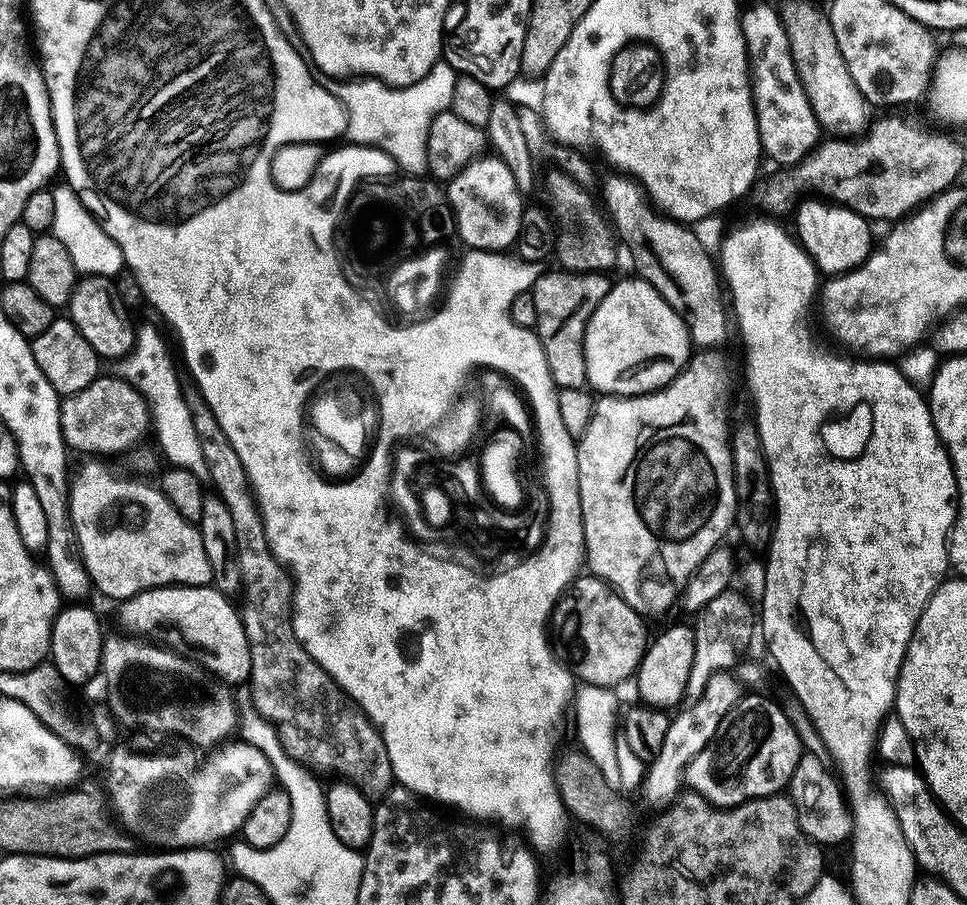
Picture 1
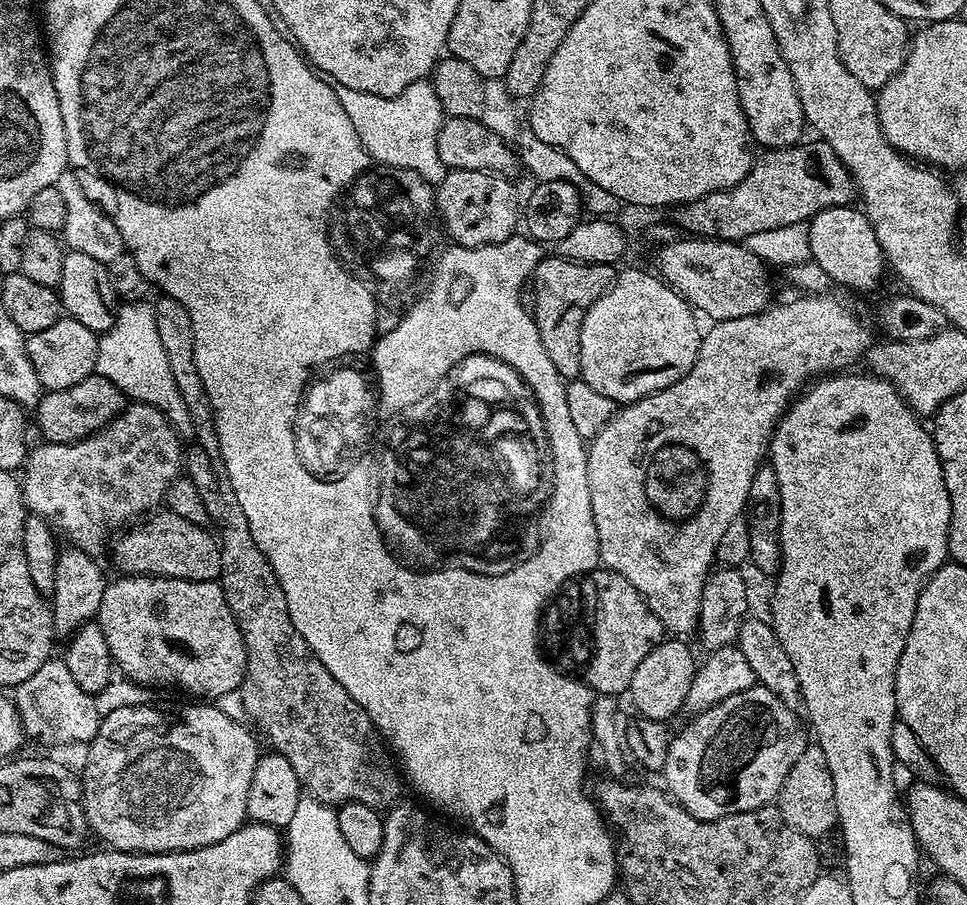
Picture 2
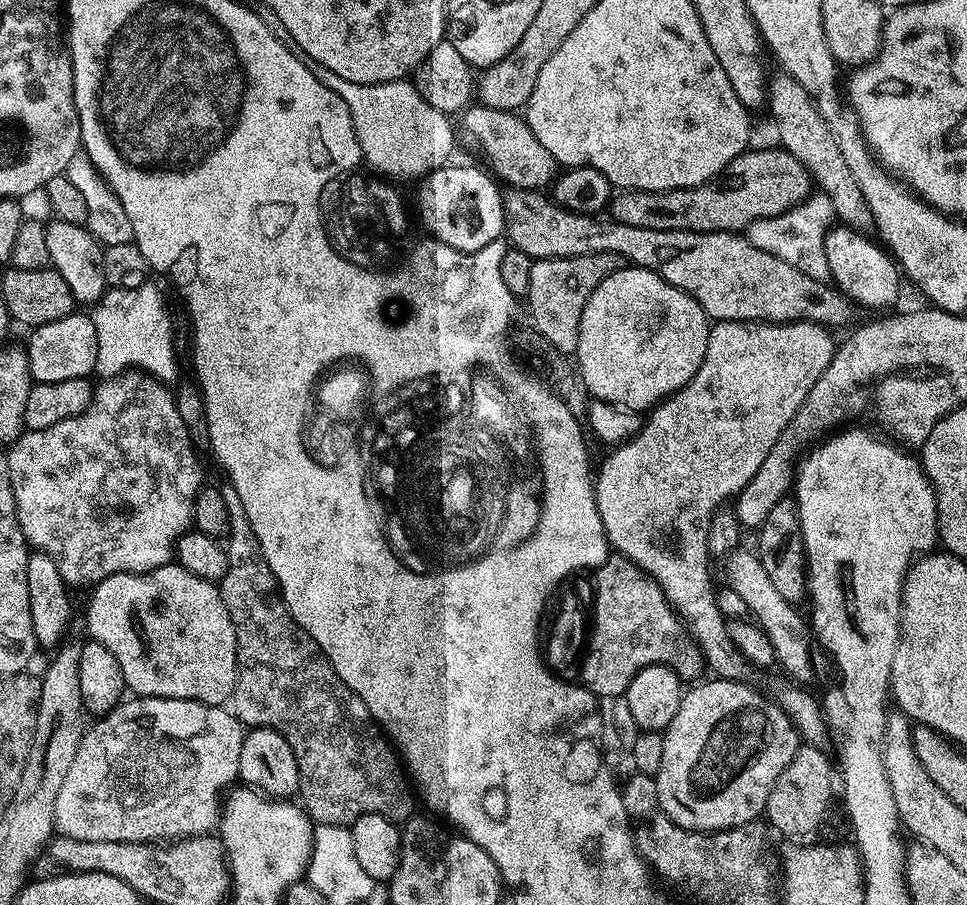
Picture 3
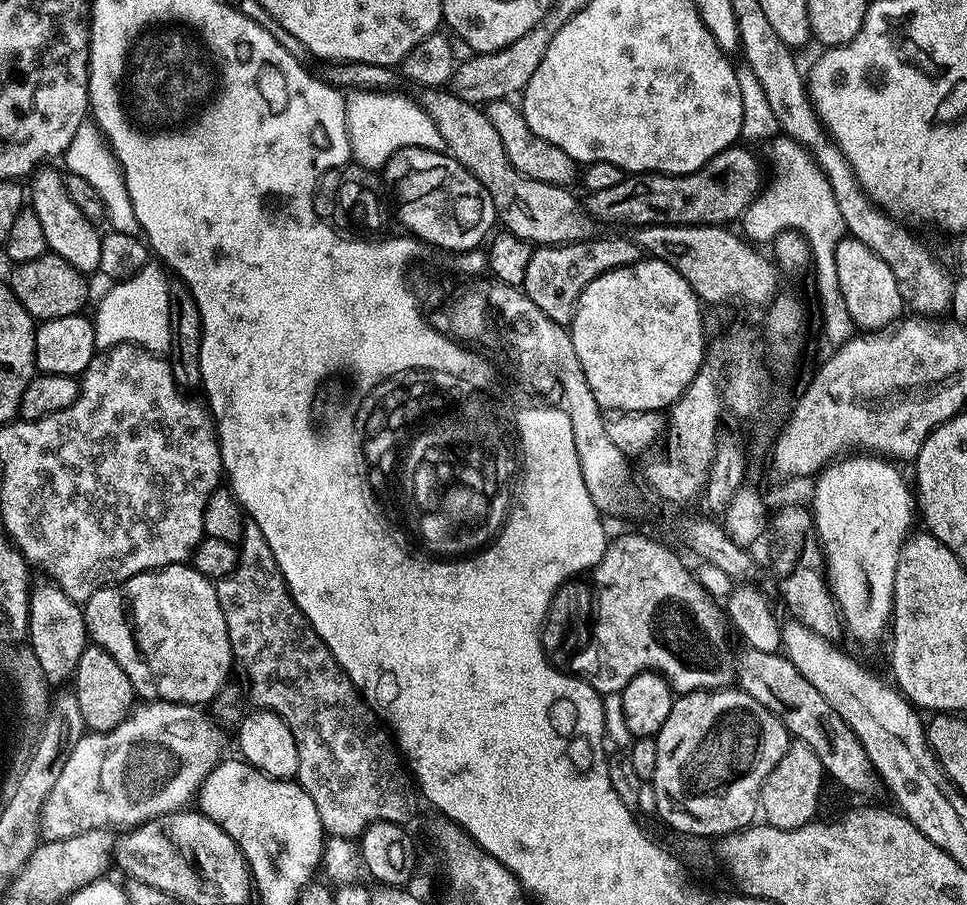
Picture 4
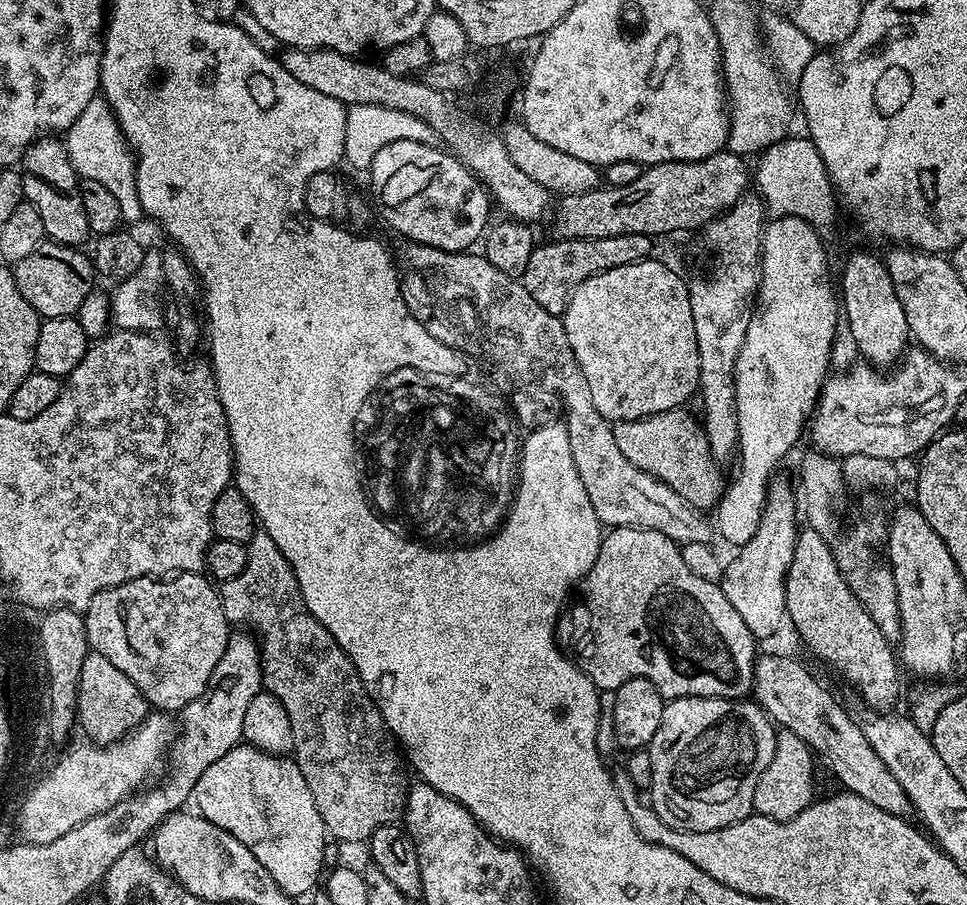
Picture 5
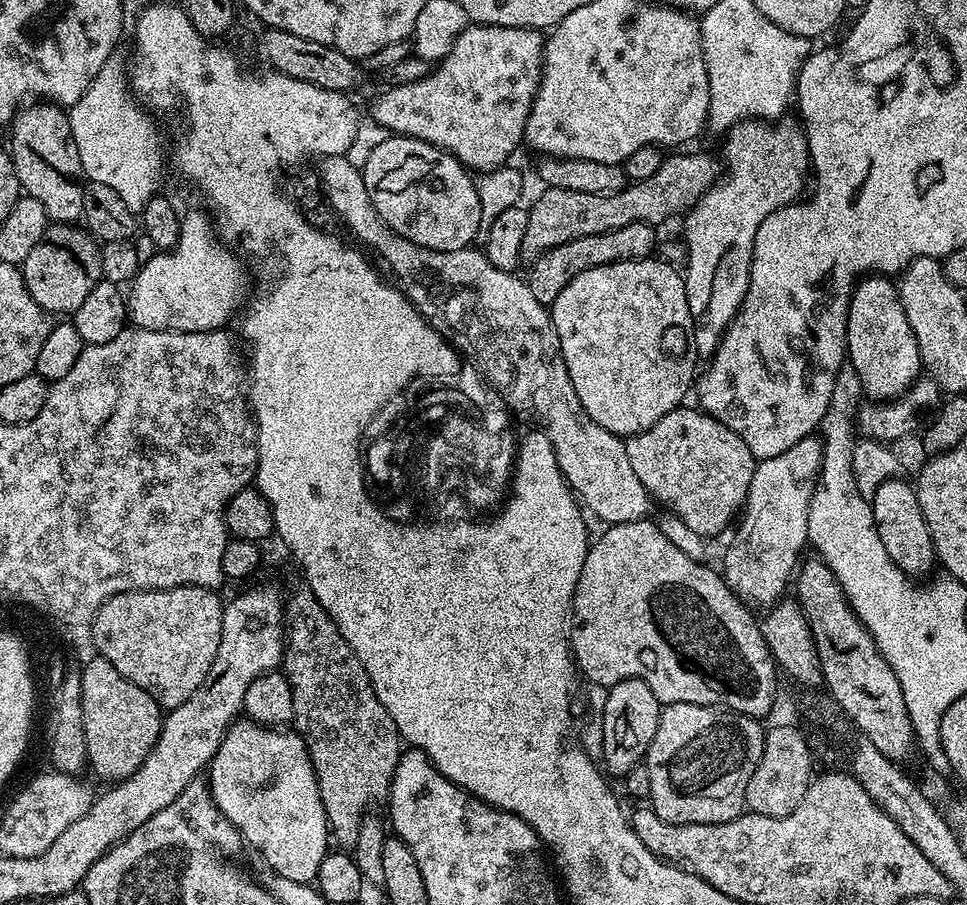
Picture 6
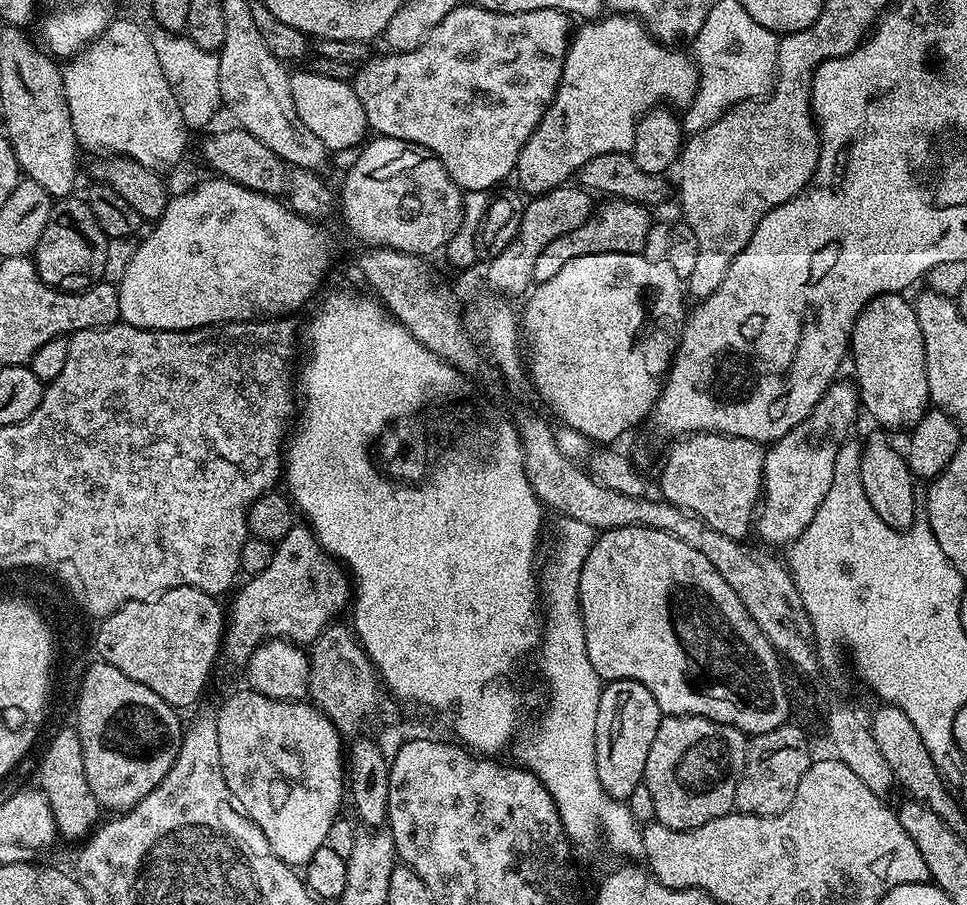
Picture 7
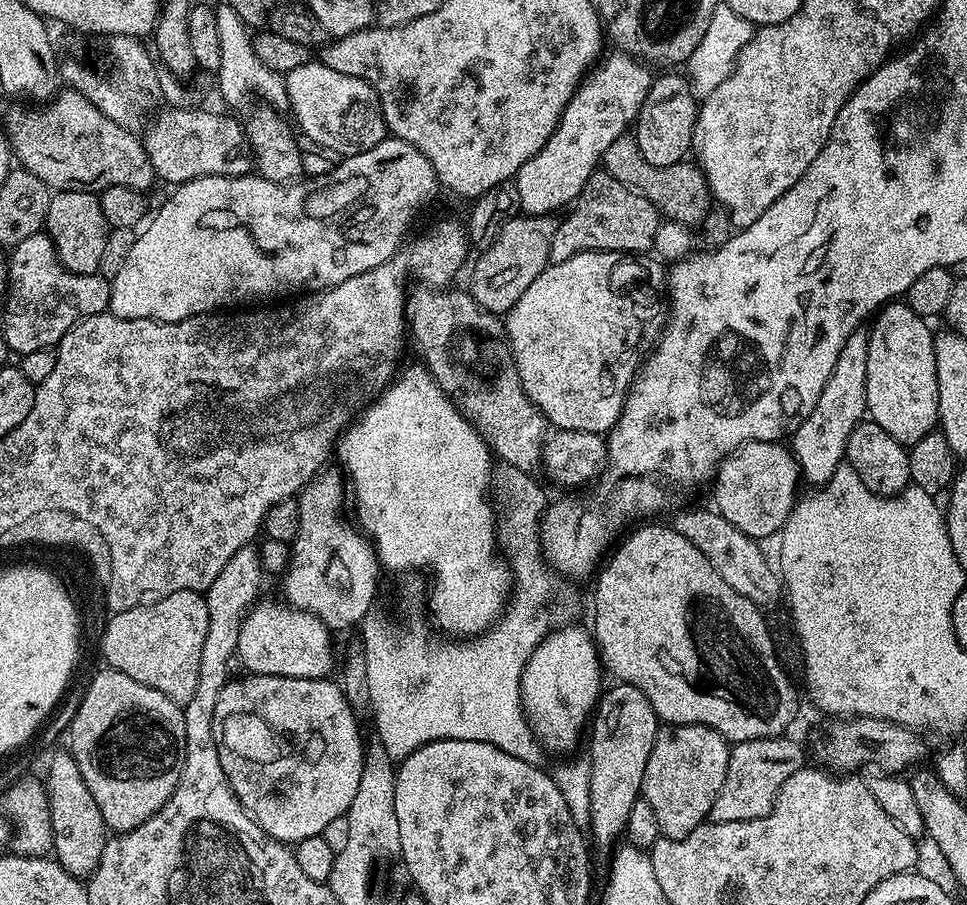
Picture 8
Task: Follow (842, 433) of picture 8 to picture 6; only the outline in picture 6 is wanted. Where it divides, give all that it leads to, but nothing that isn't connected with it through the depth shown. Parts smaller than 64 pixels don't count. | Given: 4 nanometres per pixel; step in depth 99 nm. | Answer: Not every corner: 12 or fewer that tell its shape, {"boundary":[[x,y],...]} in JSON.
{"boundary":[[824,441],[759,461],[722,575],[775,605],[808,544]]}

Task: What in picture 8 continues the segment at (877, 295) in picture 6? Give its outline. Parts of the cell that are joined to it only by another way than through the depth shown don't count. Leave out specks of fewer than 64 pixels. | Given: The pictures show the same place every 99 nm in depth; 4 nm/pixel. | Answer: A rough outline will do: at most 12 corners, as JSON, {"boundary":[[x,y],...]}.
{"boundary":[[885,304],[866,350],[867,415],[894,442],[940,419],[933,329]]}

